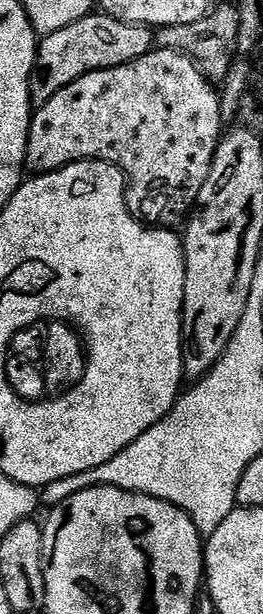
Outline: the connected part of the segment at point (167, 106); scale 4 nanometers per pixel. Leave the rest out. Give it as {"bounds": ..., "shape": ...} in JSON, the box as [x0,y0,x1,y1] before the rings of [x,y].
{"bounds":[26,49,225,225],"shape":[[[152,49],[145,57],[137,57],[137,61],[129,61],[129,65],[117,65],[109,69],[94,71],[77,81],[73,81],[73,85],[65,85],[65,89],[61,89],[61,93],[57,93],[57,97],[49,100],[44,107],[38,108],[31,117],[31,128],[27,138],[26,170],[31,173],[59,171],[70,163],[80,163],[86,159],[100,159],[106,163],[112,163],[117,169],[123,171],[123,176],[127,179],[129,206],[131,214],[136,219],[148,225],[175,225],[171,223],[177,222],[179,218],[182,220],[194,207],[197,197],[201,193],[201,185],[205,185],[205,177],[209,177],[209,169],[213,165],[215,150],[219,148],[219,140],[225,134],[225,126],[223,127],[225,118],[222,113],[220,98],[221,95],[216,84],[212,83],[199,70],[199,66],[188,55],[181,51]]]}

